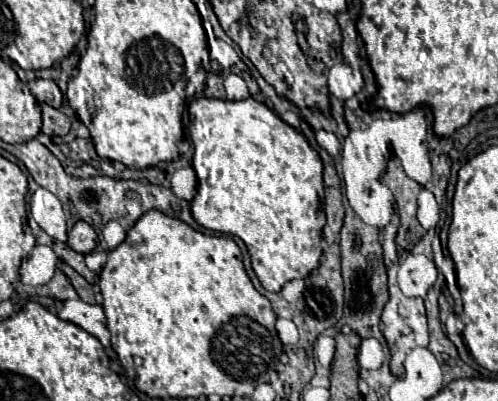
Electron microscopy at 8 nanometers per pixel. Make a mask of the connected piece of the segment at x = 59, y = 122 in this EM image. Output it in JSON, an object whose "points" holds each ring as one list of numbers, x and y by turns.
{"points":[[41,103,40,106,42,121,44,121,41,128,42,133,46,133,48,137,62,137,62,135,66,135,70,131,70,125,68,125,66,115,62,111,58,111,58,109,54,109,54,107,50,107,46,103]]}

